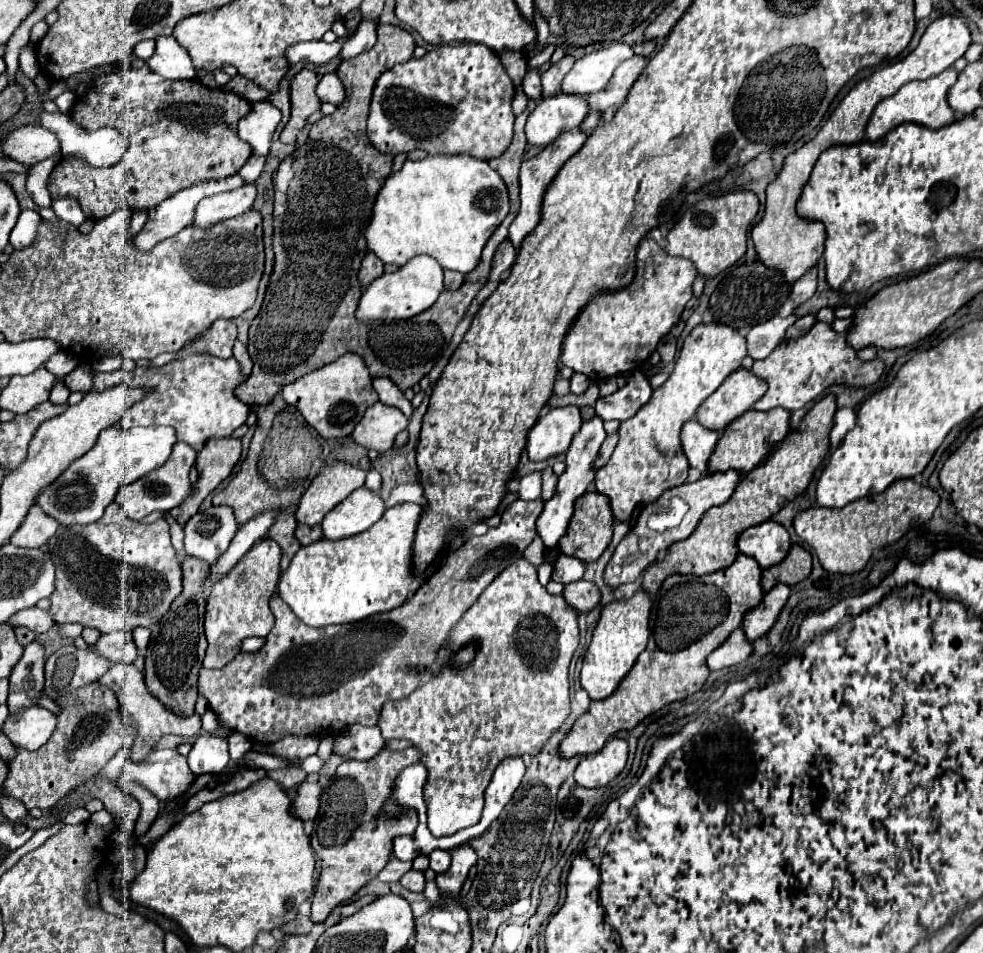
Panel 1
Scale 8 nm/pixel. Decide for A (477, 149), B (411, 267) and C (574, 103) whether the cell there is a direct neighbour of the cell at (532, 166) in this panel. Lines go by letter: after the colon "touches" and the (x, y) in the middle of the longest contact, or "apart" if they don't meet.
A: apart
B: apart
C: touches (560, 135)

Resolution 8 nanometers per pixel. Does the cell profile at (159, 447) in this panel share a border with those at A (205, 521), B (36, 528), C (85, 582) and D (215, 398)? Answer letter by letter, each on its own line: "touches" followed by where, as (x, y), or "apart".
A: apart
B: touches (46, 513)
C: touches (89, 522)
D: touches (151, 425)

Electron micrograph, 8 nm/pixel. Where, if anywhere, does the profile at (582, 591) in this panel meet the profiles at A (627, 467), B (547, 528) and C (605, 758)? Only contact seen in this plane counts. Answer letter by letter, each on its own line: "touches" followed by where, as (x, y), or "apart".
A: apart
B: apart
C: apart

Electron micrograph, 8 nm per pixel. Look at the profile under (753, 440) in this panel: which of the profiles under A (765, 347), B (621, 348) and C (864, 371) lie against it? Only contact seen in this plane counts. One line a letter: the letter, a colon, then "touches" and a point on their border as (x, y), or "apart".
A: apart
B: apart
C: touches (772, 408)

